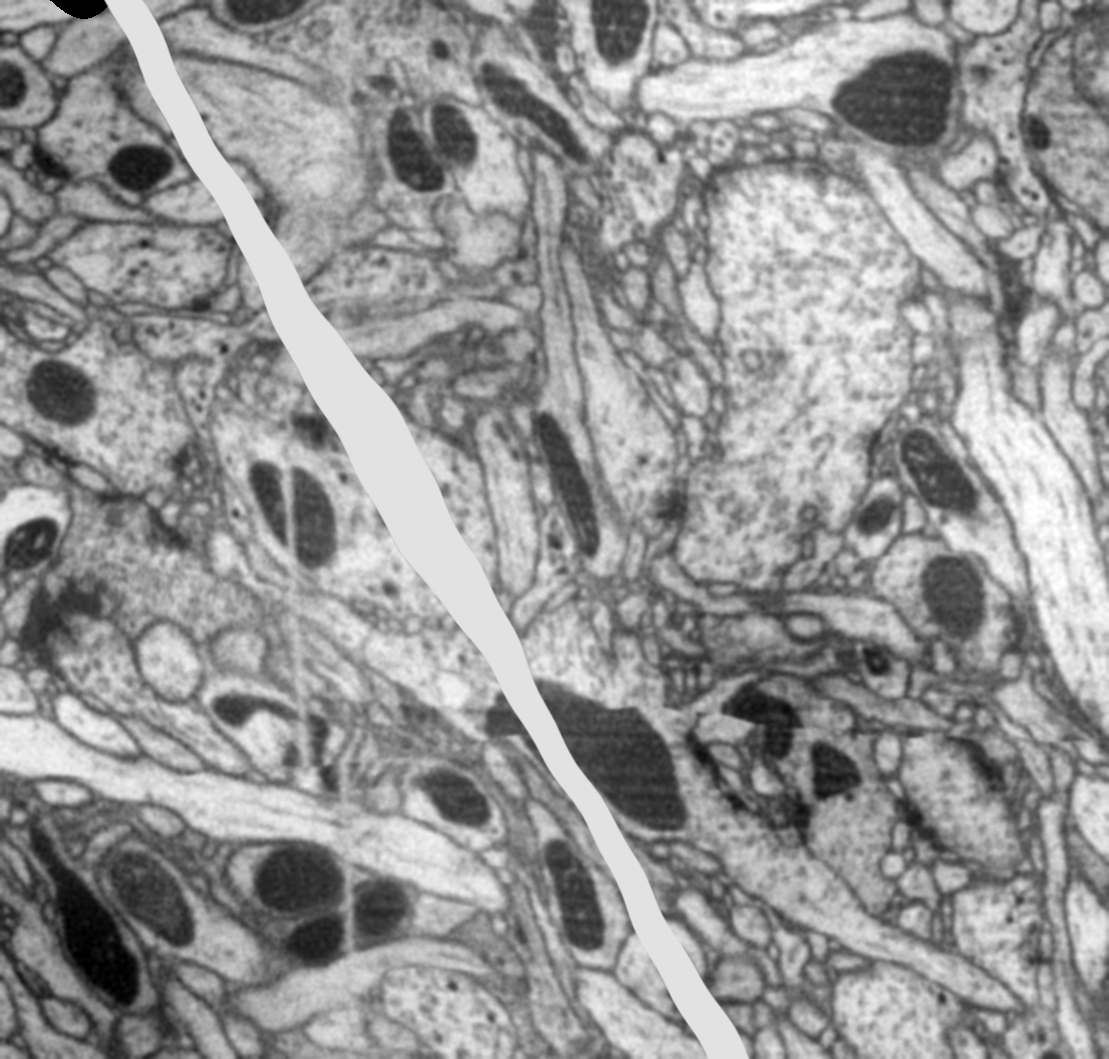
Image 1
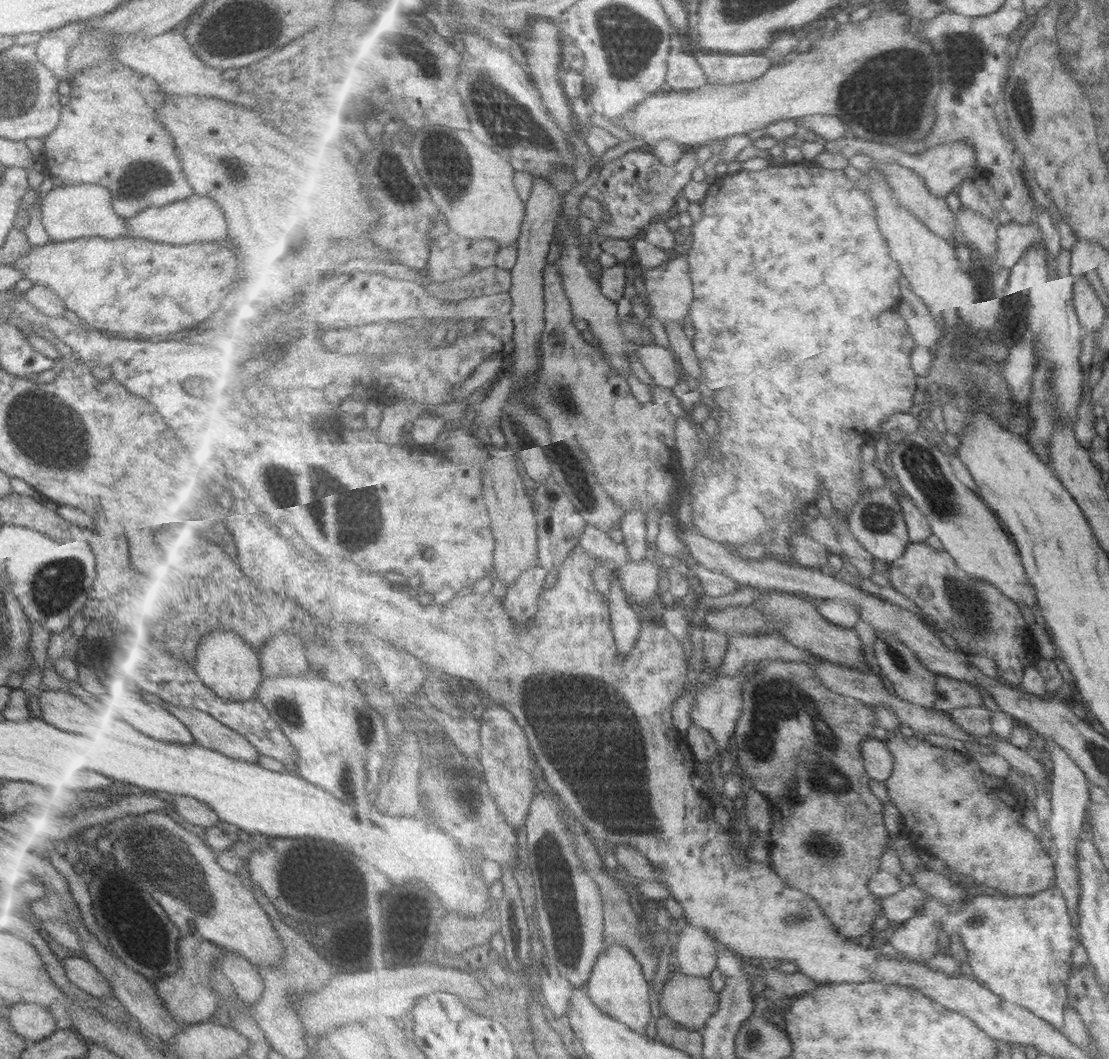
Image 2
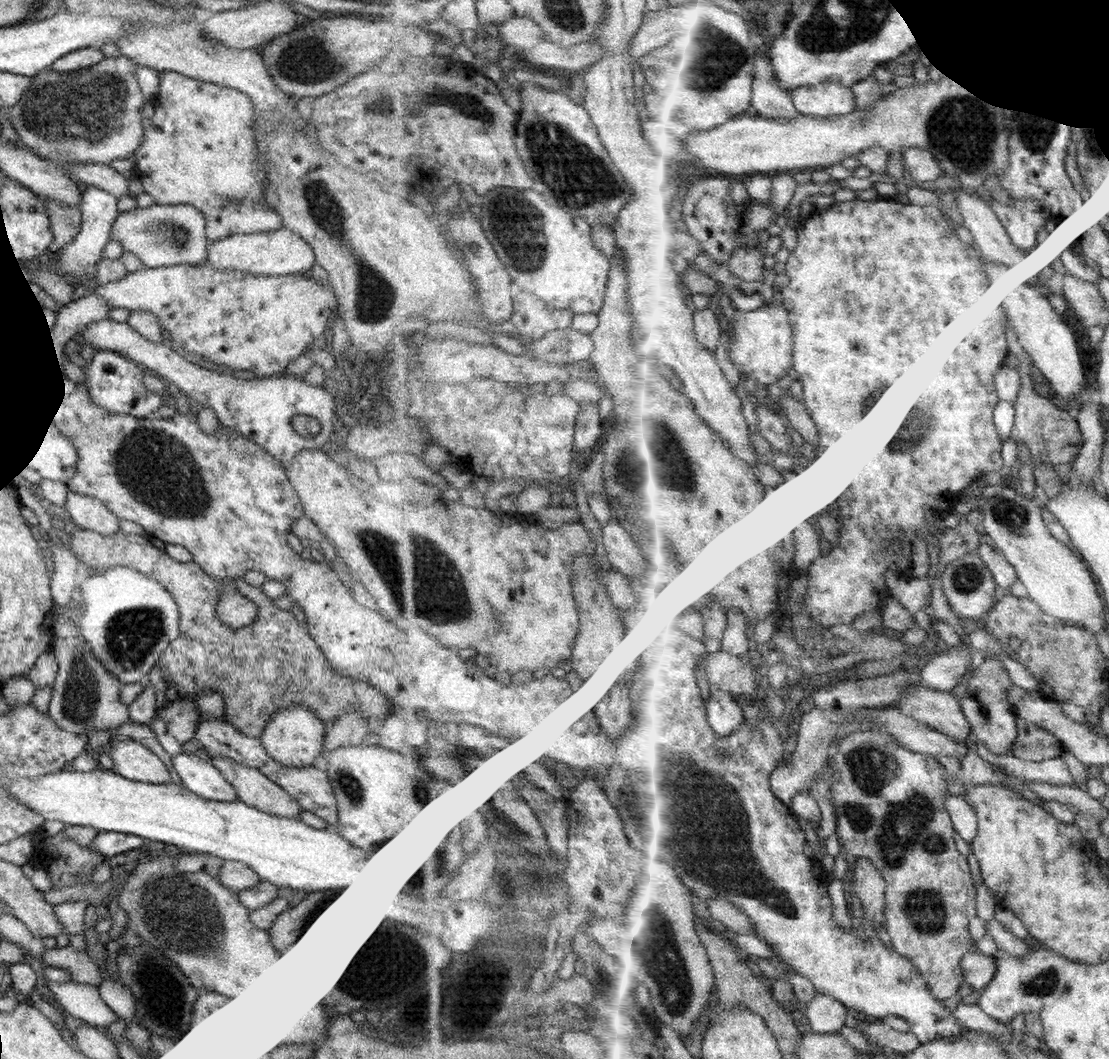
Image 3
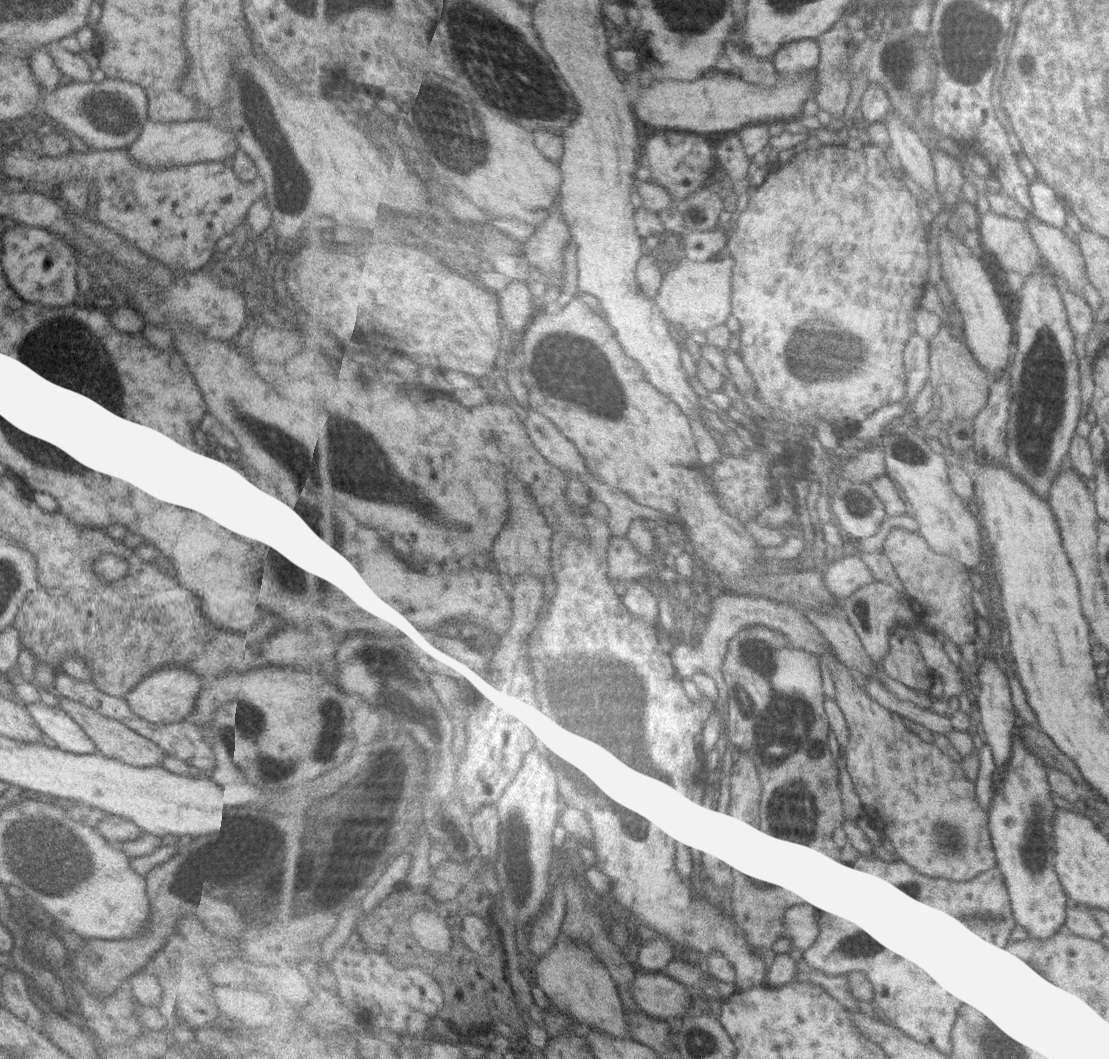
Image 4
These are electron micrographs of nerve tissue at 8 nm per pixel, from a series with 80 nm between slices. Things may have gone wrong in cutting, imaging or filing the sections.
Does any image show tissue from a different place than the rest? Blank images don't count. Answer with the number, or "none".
none

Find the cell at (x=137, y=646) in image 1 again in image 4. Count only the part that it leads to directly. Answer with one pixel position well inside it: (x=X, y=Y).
(x=165, y=697)

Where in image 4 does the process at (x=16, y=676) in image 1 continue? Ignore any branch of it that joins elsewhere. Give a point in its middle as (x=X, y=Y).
(x=4, y=717)

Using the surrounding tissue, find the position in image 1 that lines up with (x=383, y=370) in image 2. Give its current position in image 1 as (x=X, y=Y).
(x=415, y=346)

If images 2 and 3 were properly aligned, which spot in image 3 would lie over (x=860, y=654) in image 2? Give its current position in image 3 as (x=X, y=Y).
(x=950, y=714)

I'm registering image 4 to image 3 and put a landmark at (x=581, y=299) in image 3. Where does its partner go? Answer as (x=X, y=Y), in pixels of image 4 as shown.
(x=515, y=202)

